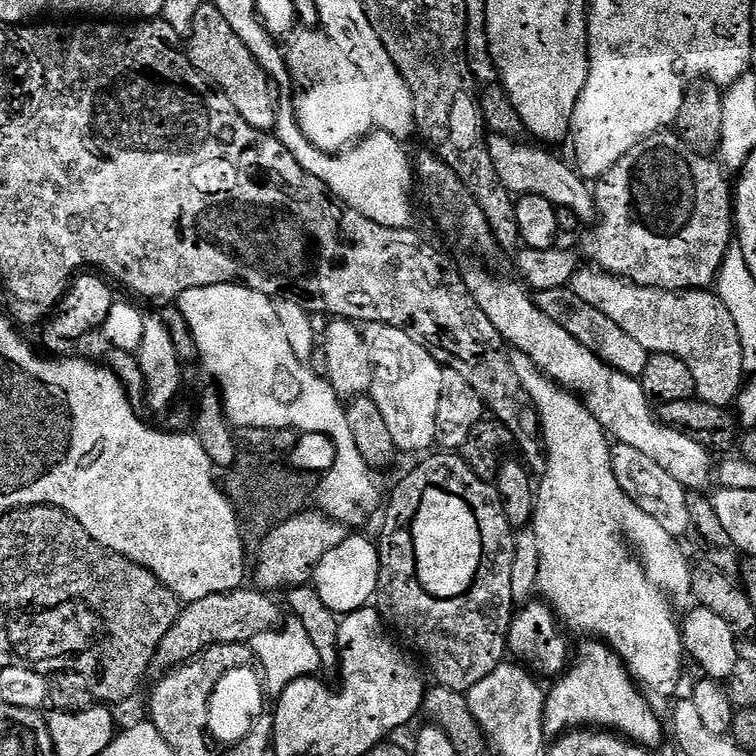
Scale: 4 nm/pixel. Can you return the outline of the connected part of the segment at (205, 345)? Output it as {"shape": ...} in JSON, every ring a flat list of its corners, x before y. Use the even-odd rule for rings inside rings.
{"shape":[[219,284,186,290,178,298,179,304,180,312,192,331,192,340,200,351,200,360,205,370,216,379,213,381,224,401,228,423,237,429,296,428,297,433,326,433,334,442,336,456,334,466,321,477,317,485,315,503,319,511,345,526,366,523,368,515,375,510,380,500,380,484,372,477,375,476,374,469,364,461,358,446,354,446,354,434,350,434,350,422,346,422,344,413,345,405,332,385,326,382,323,375,315,376,308,369,309,365,298,359,294,350,290,350,282,322,278,322,273,297,245,288,243,284]]}

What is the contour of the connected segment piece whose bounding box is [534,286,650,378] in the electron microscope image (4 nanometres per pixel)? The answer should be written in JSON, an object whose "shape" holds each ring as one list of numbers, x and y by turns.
{"shape":[[571,287,536,292,534,299,542,314,546,314,546,318,552,318,558,326,562,326,562,330,566,330,582,346,586,346,586,350,590,350,602,362,606,362,606,366,626,376,637,378,642,374,642,370,646,370,650,353,634,338,630,338,630,334,626,334,622,326,610,322,610,318,606,318,602,310,594,310,594,306,586,306,586,302,582,302,582,298,578,298,578,294,574,294]]}

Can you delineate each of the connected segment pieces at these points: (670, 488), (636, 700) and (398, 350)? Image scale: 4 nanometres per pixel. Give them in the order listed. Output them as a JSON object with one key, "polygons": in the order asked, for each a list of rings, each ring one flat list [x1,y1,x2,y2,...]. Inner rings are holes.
{"polygons":[[[613,443,611,450,612,469,614,478,618,478,618,486,639,508,650,514,650,518,654,518,654,522,658,522,658,526,662,526,666,534,677,538,684,536,690,526,689,493,686,489,674,482,674,478,670,478,670,474,666,474,666,470,662,470,658,462,650,462,646,454,634,450,634,446]],[[581,640,584,641,577,652,575,649,570,667,553,683,557,684,552,689,547,689,544,708,546,736,559,738,573,730,591,726,596,730,611,730,642,748,655,750,660,744,660,720,648,705,649,697,640,696,641,689,628,665,603,640]],[[373,324,367,329,366,339,370,358,374,366,374,378,372,379,371,398,382,410,382,418,386,420,386,427,390,430,390,438,394,438,397,449,404,452,429,451,428,447,436,444,436,423,438,422,438,402,442,398,442,374,444,368,432,357,429,352,410,334,406,334,397,328,387,328,384,324]]]}

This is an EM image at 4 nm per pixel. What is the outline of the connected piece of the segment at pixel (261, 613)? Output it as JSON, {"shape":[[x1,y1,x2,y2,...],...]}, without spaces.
{"shape":[[245,586,236,592,210,594,210,598,202,598,193,604,185,603,174,626,166,630,166,638,162,638,152,659,152,668,164,674,177,665,199,658,207,648,219,644,248,644,258,634,280,627,280,608,272,600,275,599,269,593]]}

